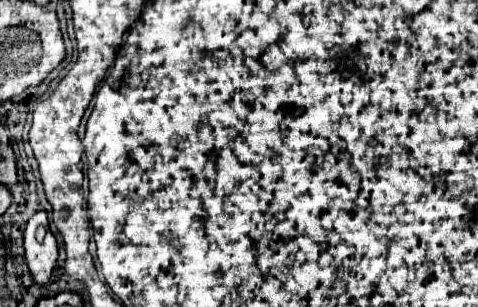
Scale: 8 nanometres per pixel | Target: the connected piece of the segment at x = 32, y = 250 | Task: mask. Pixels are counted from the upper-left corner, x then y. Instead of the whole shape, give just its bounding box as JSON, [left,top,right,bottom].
[25,211,57,287]

